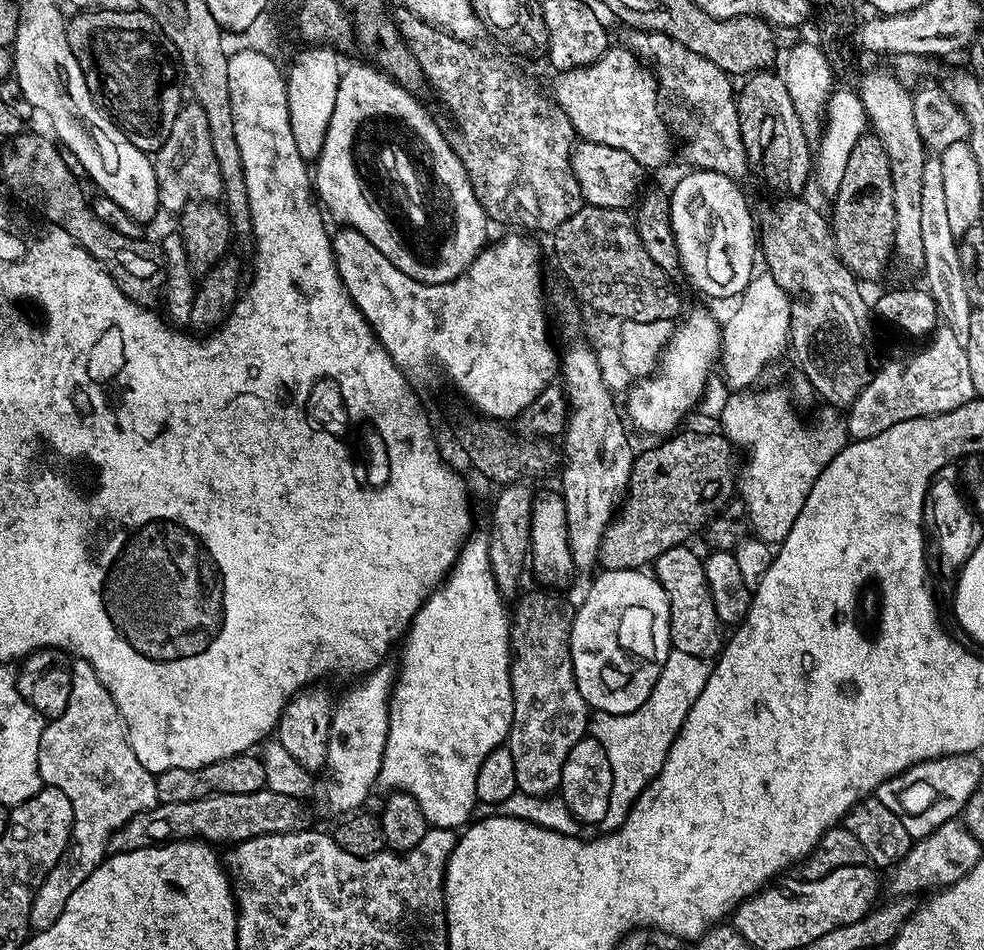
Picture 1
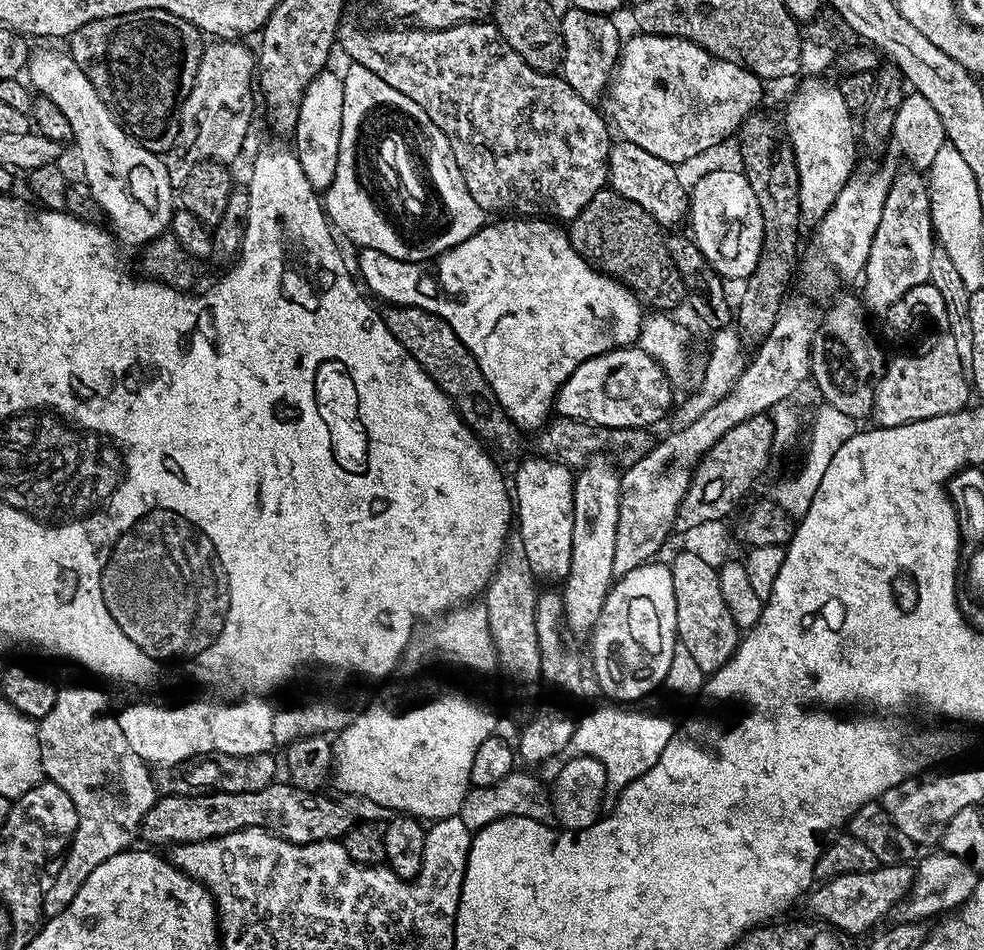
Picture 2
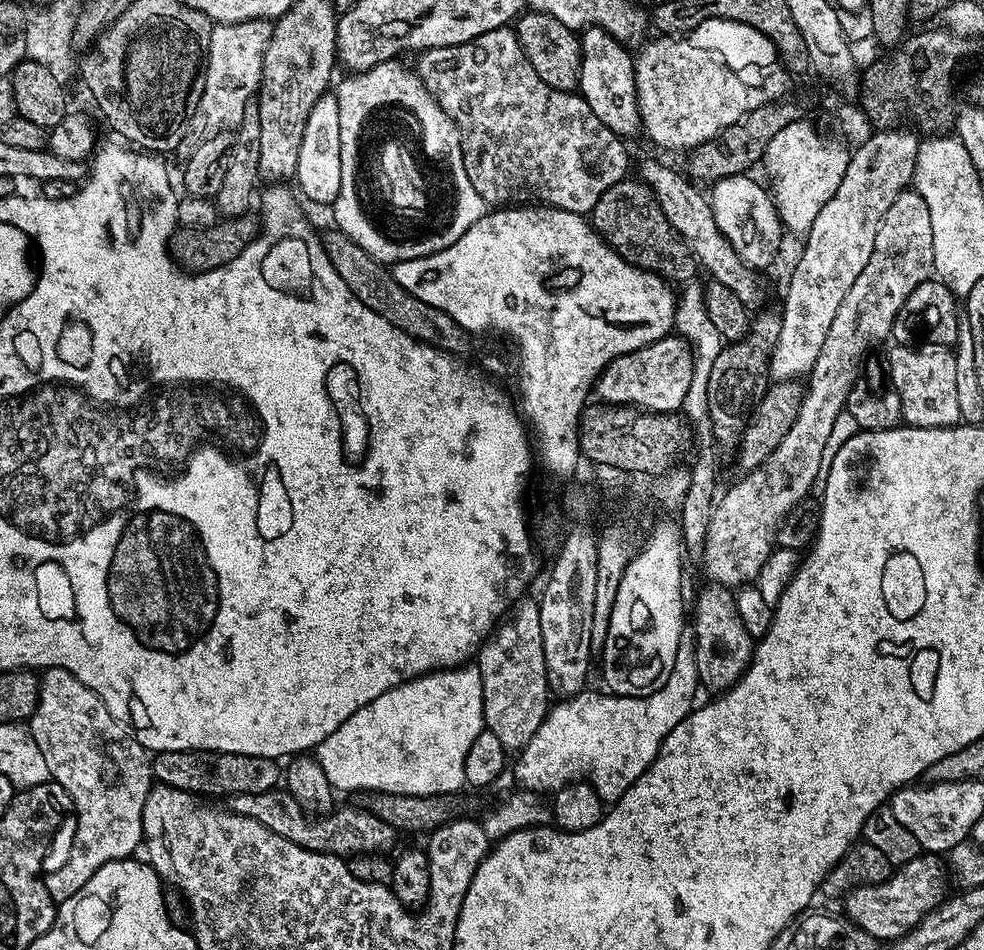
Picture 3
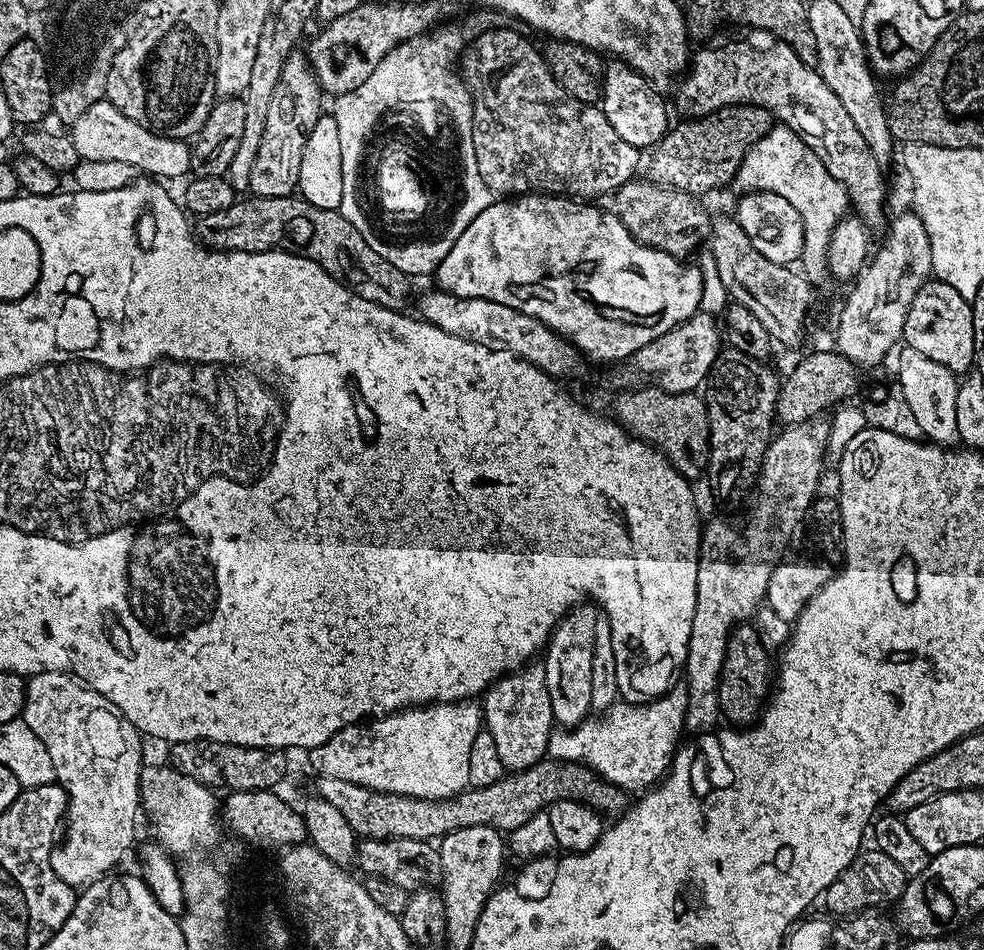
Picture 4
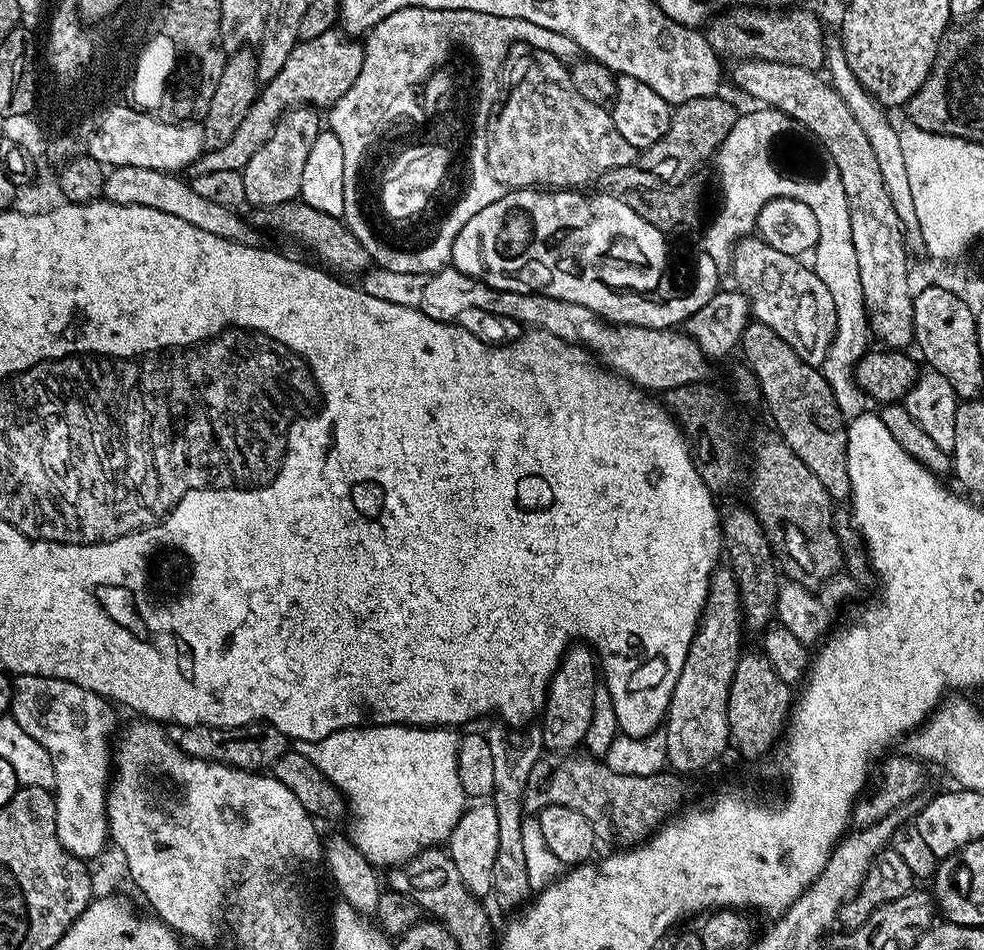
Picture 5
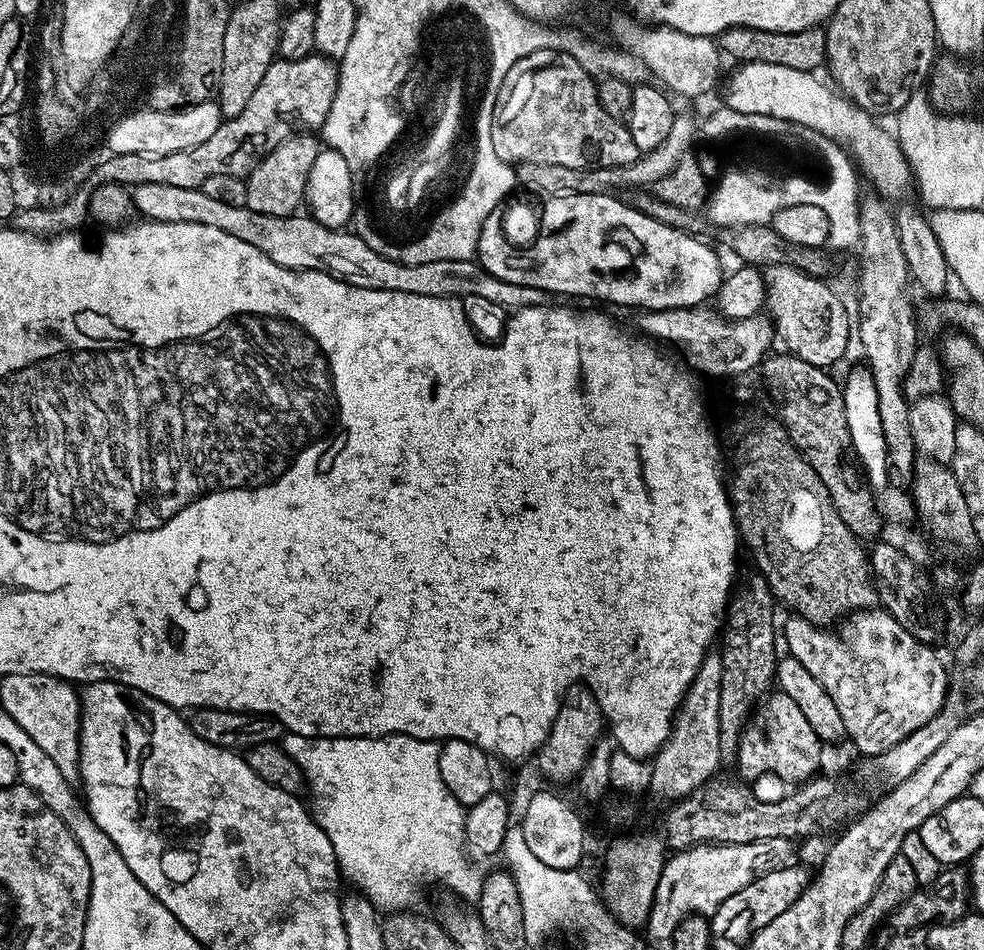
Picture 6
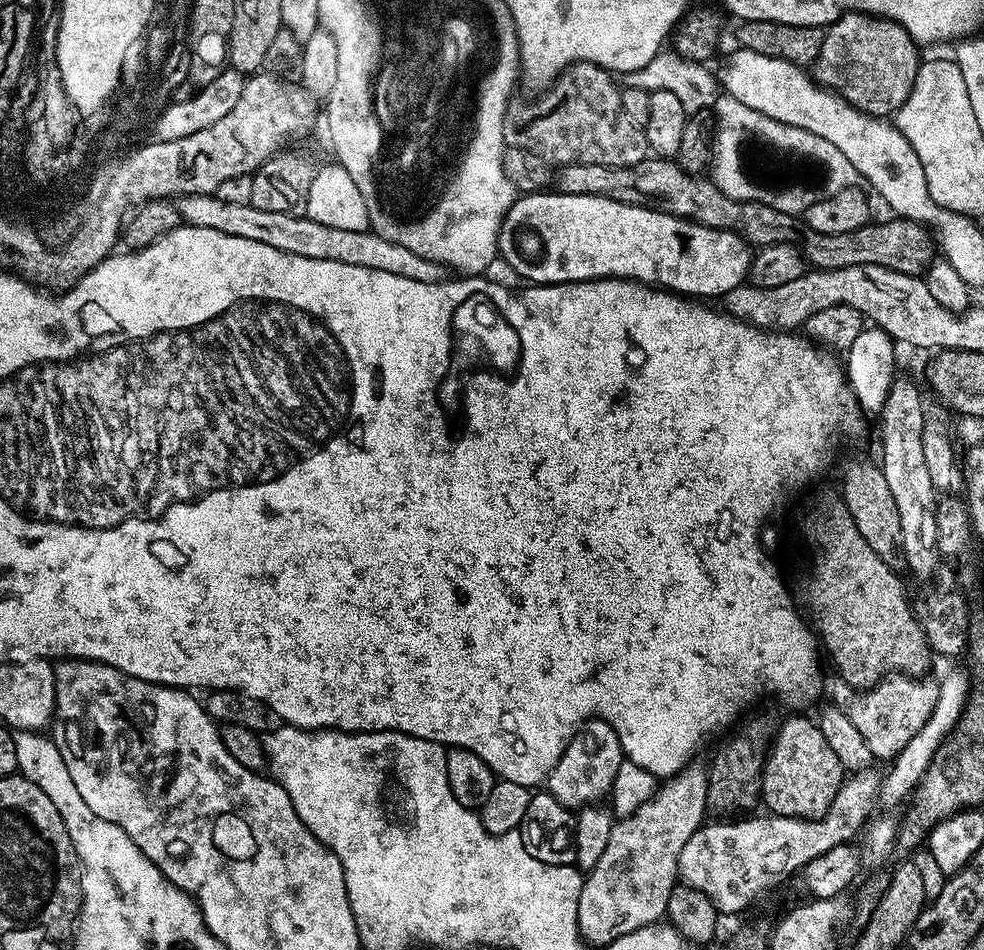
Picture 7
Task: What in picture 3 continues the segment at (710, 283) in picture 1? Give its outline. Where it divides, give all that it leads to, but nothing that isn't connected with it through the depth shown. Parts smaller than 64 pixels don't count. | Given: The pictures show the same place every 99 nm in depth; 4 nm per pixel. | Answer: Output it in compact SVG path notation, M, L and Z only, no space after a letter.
M751 175L731 176L715 181L711 185L710 203L712 217L718 226L721 236L727 240L730 247L750 267L757 270L768 268L776 260L776 251L780 248L780 213L769 189L764 188L756 180L751 180Z

